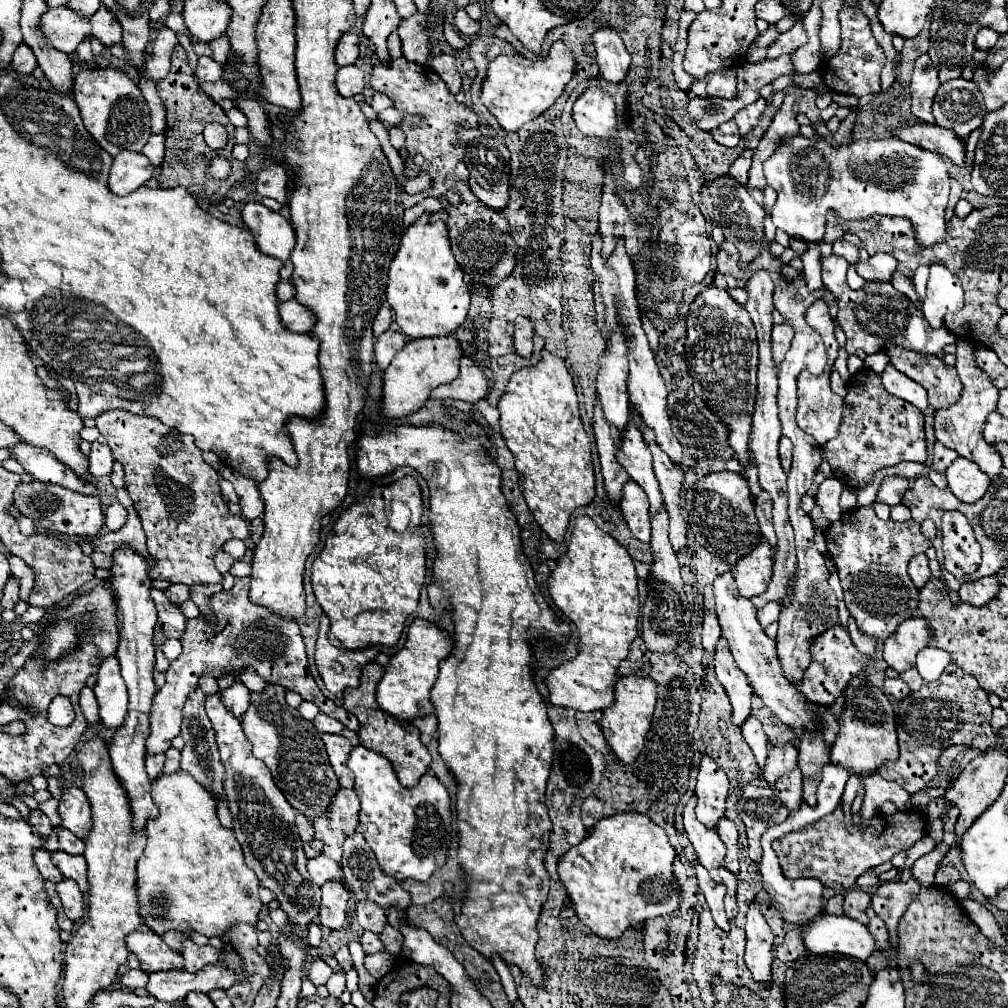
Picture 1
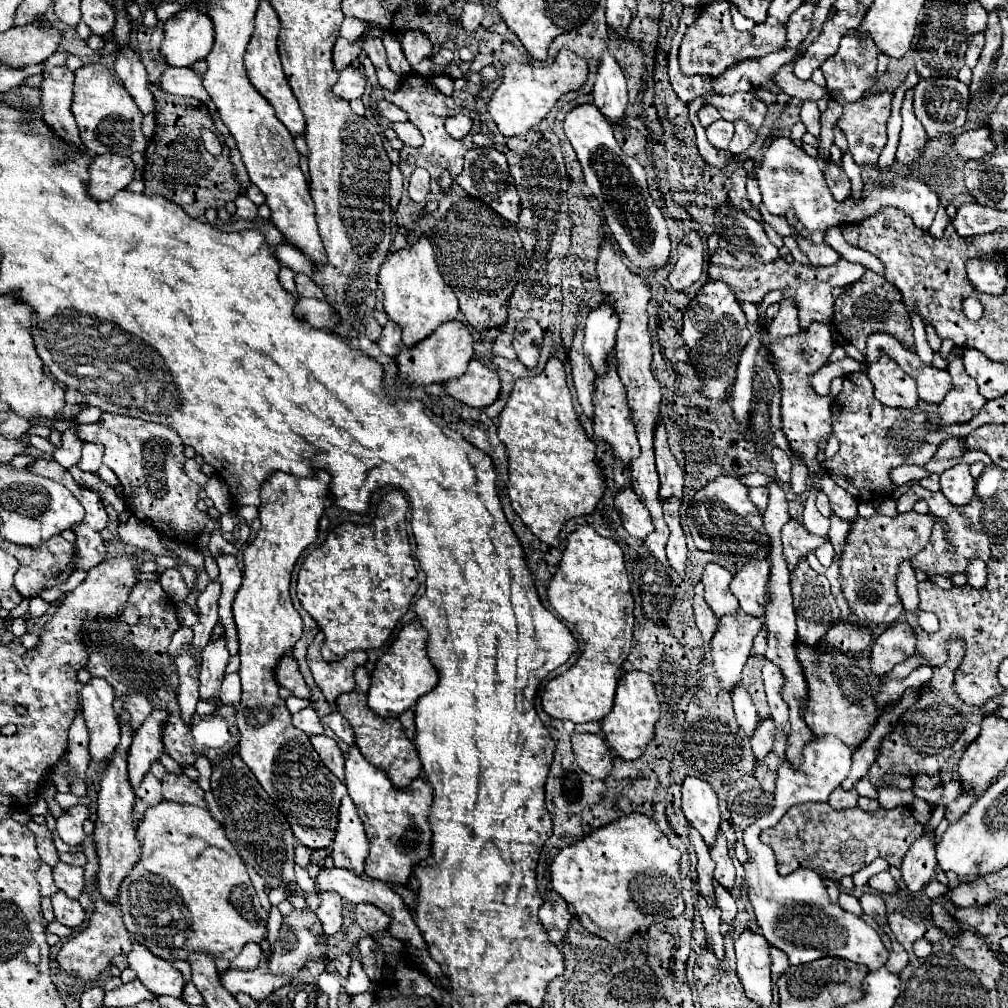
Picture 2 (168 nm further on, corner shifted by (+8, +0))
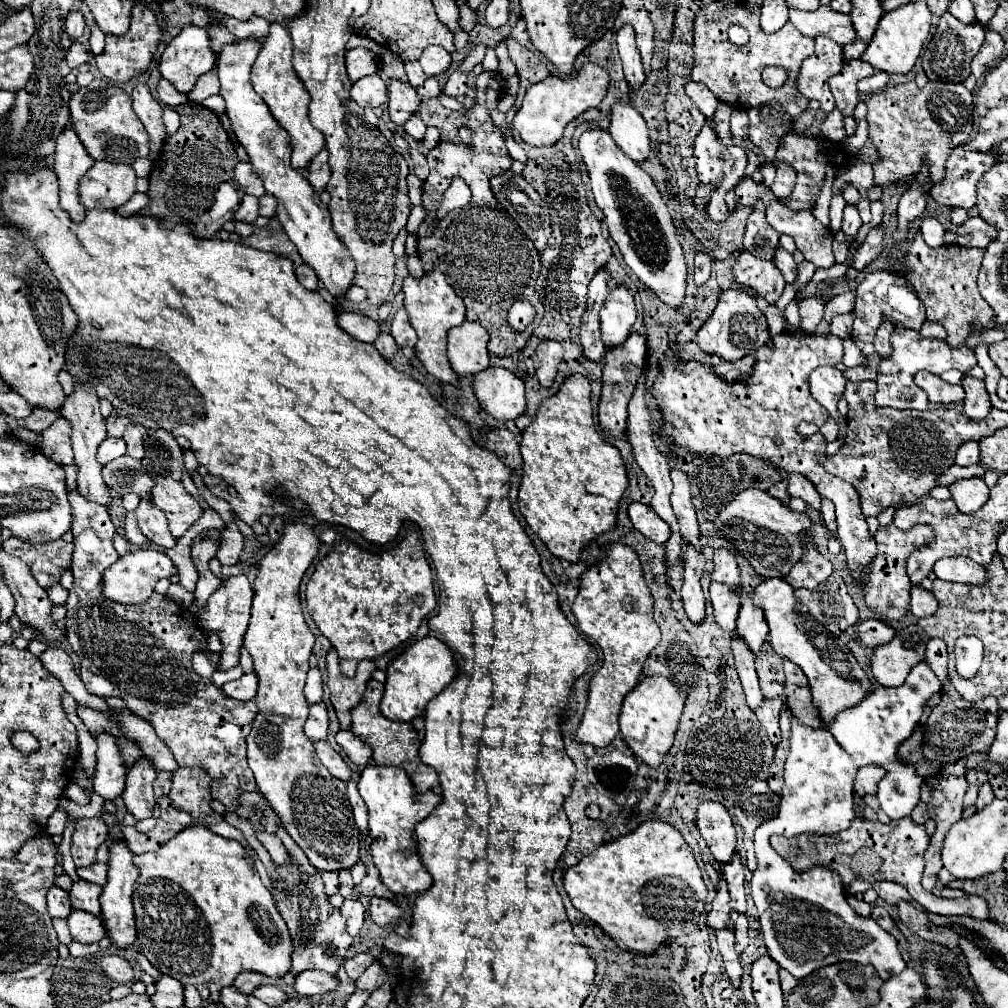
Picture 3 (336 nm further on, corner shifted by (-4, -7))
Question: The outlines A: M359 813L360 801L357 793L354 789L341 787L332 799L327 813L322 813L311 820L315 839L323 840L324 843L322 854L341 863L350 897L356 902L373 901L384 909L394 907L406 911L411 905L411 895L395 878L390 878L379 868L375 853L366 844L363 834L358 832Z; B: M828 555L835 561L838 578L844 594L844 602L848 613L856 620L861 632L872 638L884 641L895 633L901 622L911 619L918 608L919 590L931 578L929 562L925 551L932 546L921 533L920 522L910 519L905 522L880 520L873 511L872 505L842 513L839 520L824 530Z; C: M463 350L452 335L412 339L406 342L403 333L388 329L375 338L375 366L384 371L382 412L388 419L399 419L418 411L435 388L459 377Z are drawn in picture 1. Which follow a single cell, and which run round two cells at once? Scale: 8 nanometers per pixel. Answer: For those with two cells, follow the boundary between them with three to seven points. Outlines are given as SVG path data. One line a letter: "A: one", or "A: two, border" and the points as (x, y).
A: two, border (357, 831), (353, 831), (342, 842), (341, 862)
B: two, border (924, 553), (917, 553), (907, 565), (908, 577), (919, 589)
C: two, border (406, 342), (393, 357), (384, 371)

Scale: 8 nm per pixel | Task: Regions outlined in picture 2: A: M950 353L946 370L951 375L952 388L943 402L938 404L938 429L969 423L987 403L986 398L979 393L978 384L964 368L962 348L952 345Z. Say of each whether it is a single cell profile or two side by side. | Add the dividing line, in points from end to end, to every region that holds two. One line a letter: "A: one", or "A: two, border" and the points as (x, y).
A: one

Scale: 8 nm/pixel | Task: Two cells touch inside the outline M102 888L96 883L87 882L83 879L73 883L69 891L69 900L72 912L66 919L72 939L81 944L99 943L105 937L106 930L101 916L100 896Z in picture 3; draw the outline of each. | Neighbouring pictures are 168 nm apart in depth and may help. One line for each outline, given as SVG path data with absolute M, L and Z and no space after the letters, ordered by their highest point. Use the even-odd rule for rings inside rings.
M83 879L73 883L69 891L72 910L85 911L87 914L101 916L100 896L102 888L96 883Z
M72 910L66 919L72 939L81 944L99 943L106 930L102 918L87 914L85 911Z

